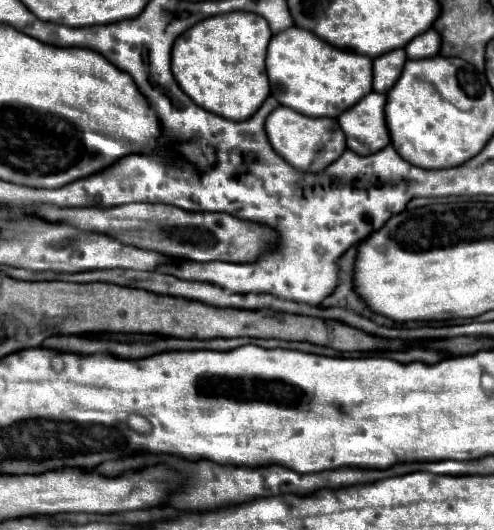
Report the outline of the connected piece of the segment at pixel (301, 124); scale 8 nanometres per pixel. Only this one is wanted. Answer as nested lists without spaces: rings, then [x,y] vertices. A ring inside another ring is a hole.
[[[278,106],[266,120],[266,132],[272,148],[294,168],[302,172],[320,172],[346,150],[344,132],[334,118],[310,118],[288,106]]]

